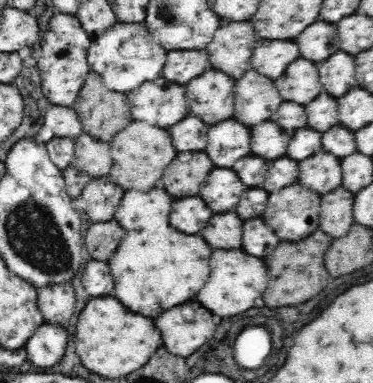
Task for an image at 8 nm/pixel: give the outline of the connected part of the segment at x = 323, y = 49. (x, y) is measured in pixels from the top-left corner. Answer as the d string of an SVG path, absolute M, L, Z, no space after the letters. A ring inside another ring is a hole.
M315 21L313 25L309 25L295 39L295 43L299 45L301 57L305 57L309 61L323 61L323 59L331 57L337 49L341 50L335 25L325 23L325 21Z

